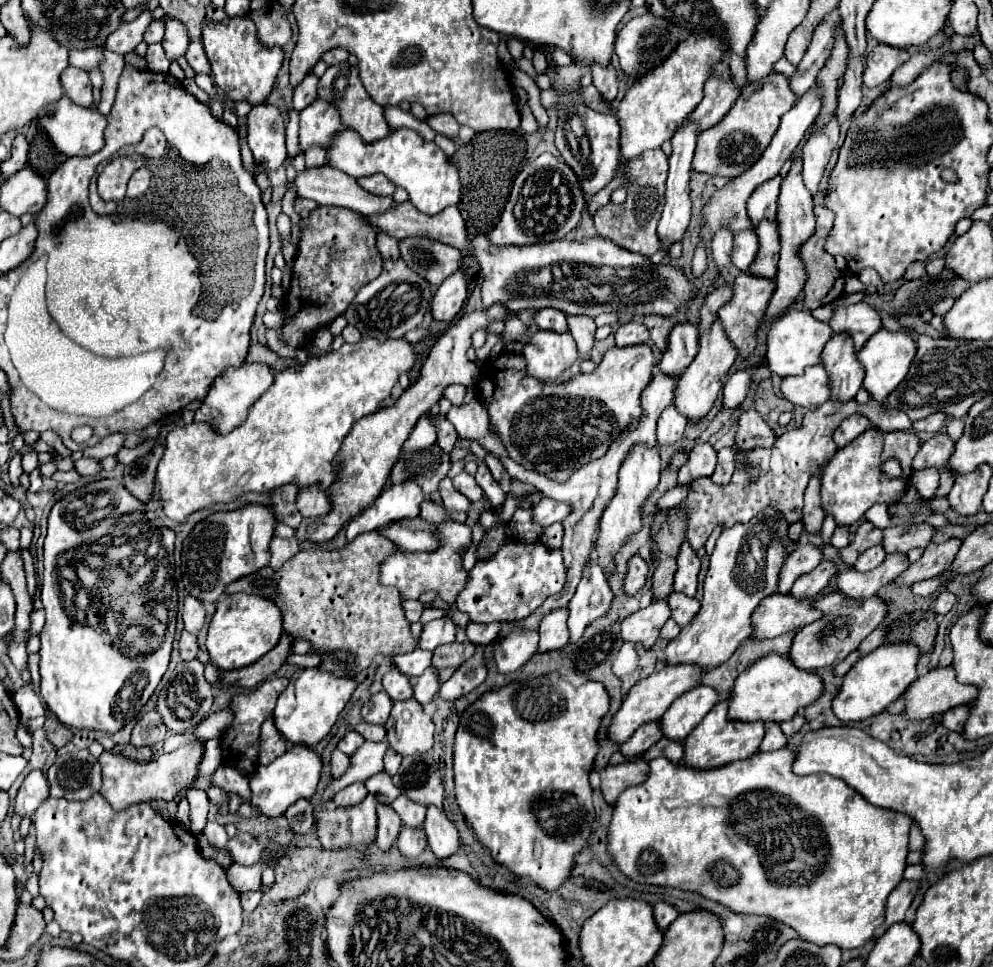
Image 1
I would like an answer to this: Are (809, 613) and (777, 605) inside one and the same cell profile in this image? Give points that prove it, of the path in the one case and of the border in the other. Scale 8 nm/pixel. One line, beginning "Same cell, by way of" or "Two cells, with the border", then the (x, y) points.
Same cell, by way of (791, 609)

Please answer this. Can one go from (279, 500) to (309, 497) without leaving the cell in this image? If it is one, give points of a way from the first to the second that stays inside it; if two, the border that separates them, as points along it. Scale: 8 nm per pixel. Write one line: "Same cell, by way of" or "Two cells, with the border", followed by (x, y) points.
Two cells, with the border (299, 489), (299, 494), (297, 495), (295, 505), (297, 506), (298, 512), (300, 512), (303, 518)

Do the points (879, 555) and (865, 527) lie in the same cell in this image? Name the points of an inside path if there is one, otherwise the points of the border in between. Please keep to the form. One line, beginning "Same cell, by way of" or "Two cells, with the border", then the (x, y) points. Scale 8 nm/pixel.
Two cells, with the border (853, 567), (862, 552), (865, 552), (868, 548), (881, 545)

